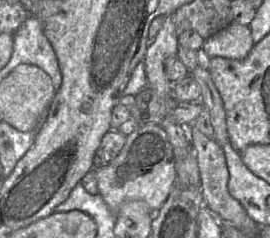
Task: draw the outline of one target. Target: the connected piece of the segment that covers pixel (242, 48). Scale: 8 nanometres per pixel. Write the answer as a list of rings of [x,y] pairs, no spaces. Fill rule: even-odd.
[[[231,23],[207,38],[202,49],[210,57],[223,57],[233,60],[244,59],[254,46],[248,25]]]

